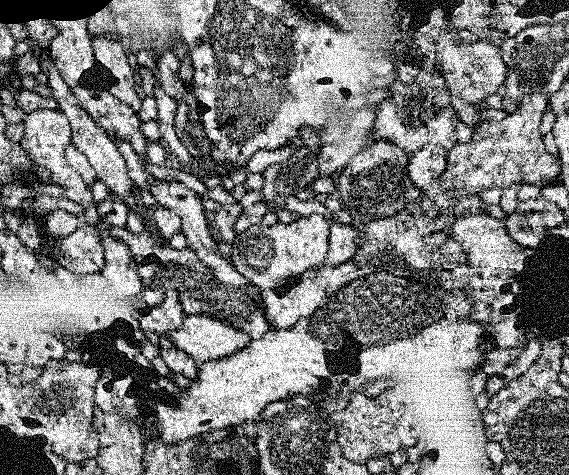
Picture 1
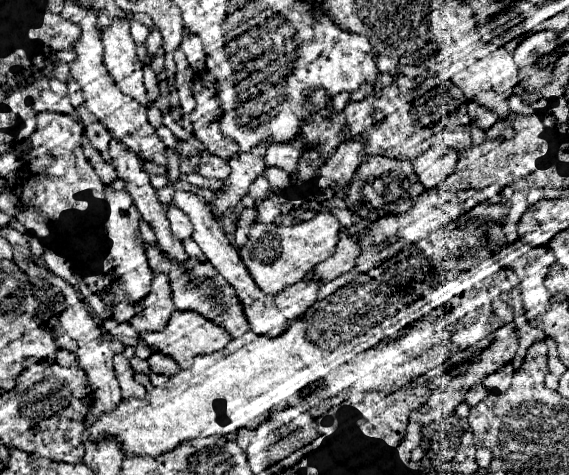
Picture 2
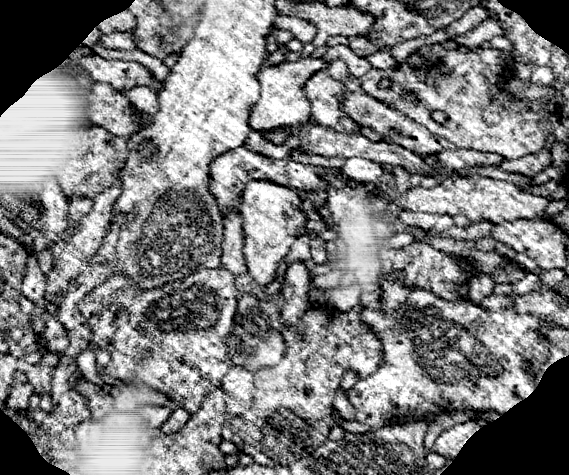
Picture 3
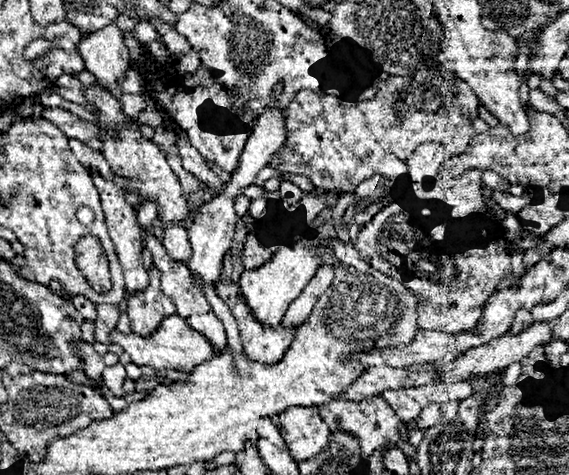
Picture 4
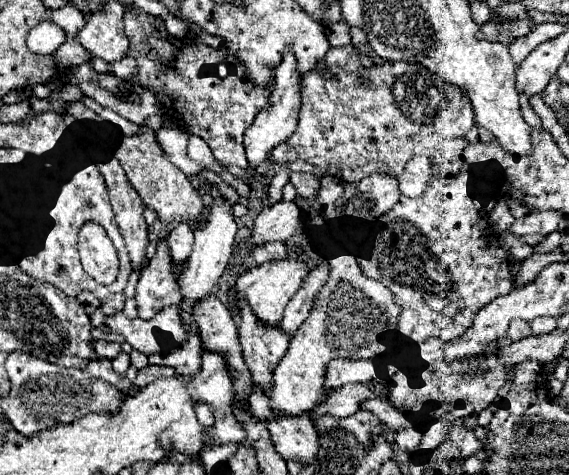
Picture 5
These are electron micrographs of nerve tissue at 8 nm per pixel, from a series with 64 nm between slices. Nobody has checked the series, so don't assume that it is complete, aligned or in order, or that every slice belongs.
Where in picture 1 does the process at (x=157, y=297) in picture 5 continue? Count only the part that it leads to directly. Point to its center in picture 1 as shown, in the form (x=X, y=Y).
(x=168, y=316)

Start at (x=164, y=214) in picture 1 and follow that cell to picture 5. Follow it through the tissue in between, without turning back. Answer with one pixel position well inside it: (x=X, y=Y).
(x=181, y=241)

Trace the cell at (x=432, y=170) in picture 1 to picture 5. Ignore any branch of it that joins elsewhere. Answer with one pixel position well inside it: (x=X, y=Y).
(x=413, y=183)

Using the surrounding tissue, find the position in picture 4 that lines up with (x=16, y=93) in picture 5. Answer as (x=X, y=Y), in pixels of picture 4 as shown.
(x=11, y=105)

